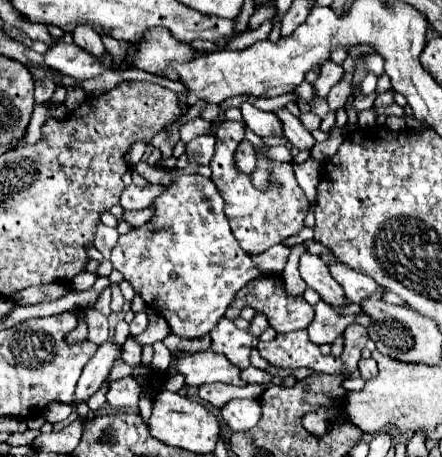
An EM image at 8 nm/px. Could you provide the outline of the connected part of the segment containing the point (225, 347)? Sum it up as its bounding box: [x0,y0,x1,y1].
[209,313,269,369]

